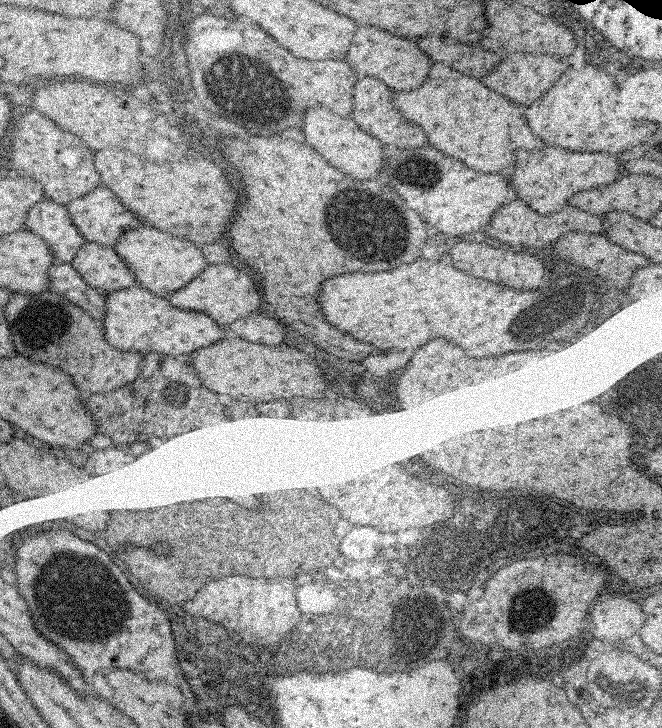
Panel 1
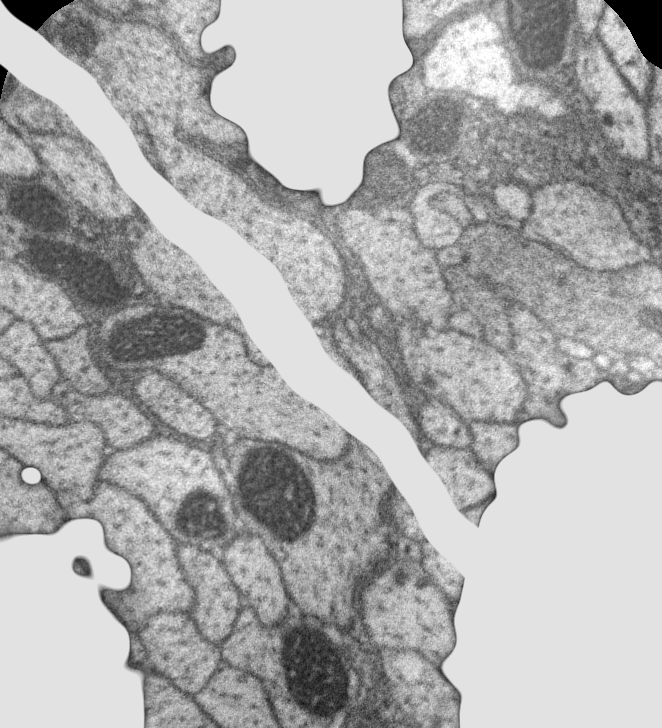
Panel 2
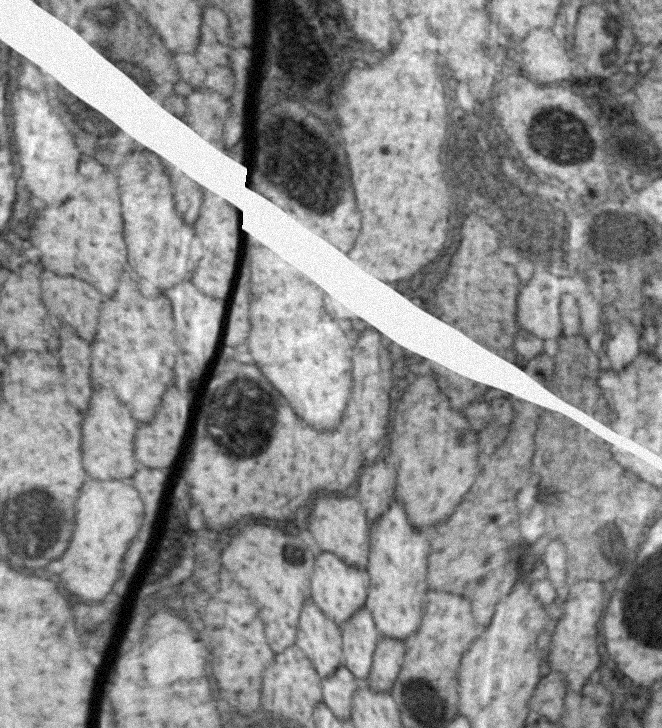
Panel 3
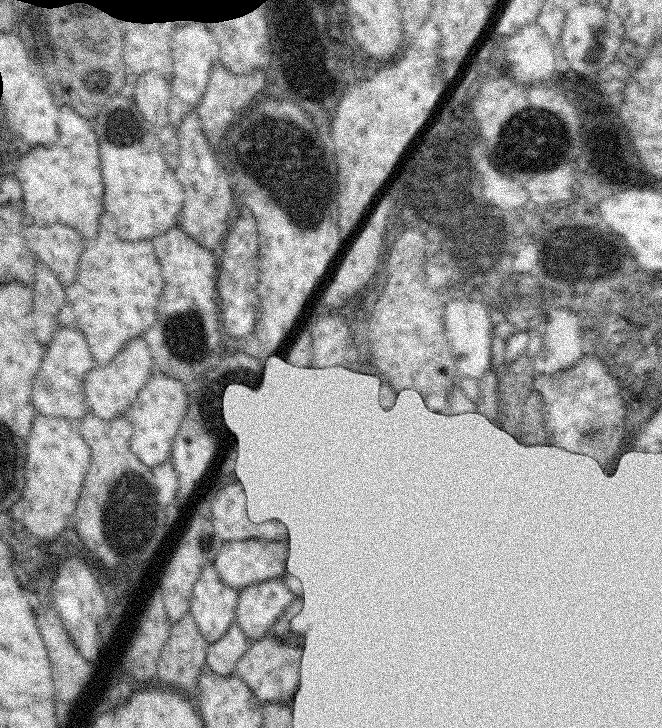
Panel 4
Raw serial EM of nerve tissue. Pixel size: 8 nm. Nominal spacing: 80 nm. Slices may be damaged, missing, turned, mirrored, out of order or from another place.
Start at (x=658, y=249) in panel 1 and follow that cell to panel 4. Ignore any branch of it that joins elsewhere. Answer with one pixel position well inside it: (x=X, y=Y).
(x=194, y=48)

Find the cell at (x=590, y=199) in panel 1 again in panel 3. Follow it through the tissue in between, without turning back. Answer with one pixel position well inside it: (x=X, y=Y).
(x=206, y=110)

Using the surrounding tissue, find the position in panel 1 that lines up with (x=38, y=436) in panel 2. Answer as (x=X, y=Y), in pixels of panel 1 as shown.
(x=596, y=178)

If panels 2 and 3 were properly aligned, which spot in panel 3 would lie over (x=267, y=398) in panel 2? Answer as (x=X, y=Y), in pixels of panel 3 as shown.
(x=304, y=356)

